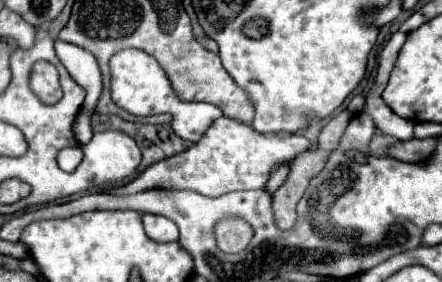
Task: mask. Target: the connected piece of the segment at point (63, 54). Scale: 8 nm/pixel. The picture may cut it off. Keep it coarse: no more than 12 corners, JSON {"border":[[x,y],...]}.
{"border":[[56,41],[56,55],[86,89],[84,109],[96,111],[102,73],[86,49]]}

